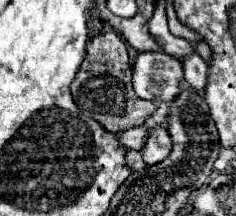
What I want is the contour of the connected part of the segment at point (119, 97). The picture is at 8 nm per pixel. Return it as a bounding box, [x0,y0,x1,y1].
[72,33,156,133]

